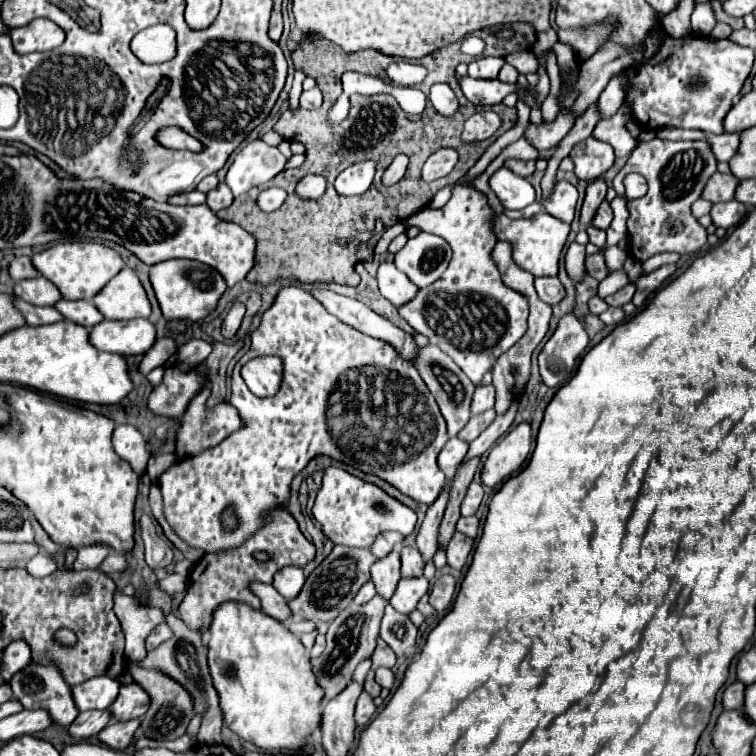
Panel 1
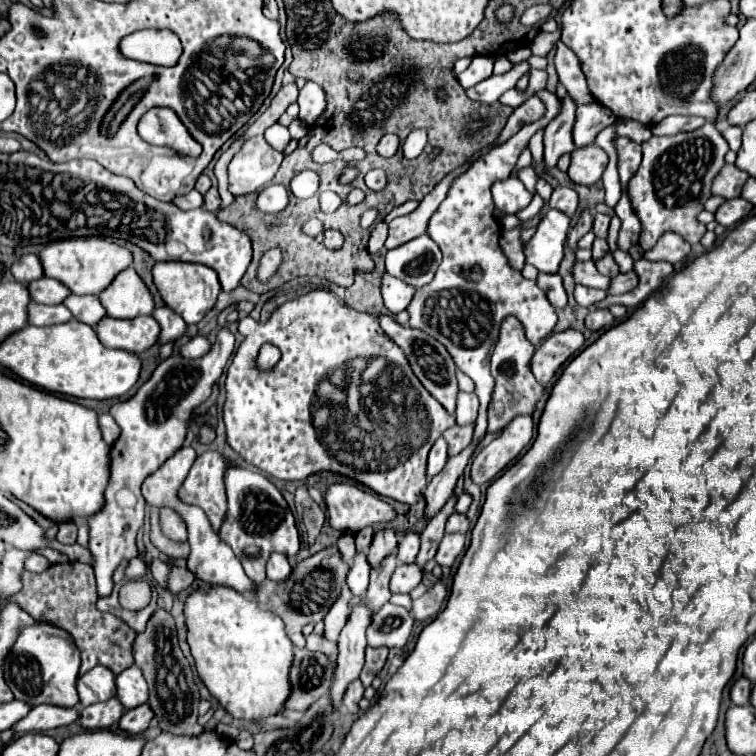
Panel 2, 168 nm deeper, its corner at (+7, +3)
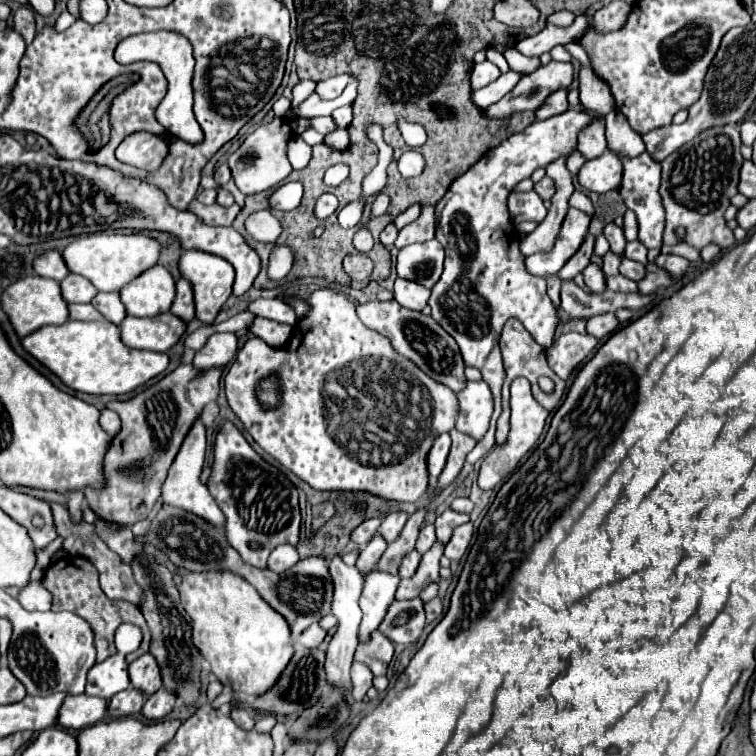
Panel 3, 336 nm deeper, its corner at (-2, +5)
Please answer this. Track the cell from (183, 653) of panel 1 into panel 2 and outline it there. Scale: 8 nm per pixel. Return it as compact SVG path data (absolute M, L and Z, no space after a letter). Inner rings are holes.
M158 558L152 559L150 562L150 570L152 570L152 578L156 584L160 586L166 586L166 578L168 578L168 572L170 572L170 566Z

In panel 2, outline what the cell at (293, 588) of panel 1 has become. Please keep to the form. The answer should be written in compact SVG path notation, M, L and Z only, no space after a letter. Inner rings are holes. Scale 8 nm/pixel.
M278 552L270 554L270 562L266 564L266 576L270 580L276 580L276 582L286 580L290 572L292 572L292 566L284 554L278 554Z

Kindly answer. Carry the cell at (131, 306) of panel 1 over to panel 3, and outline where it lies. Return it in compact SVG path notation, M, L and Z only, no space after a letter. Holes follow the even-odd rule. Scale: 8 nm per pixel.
M157 264L123 286L119 294L129 316L155 316L171 308L175 282L171 274Z

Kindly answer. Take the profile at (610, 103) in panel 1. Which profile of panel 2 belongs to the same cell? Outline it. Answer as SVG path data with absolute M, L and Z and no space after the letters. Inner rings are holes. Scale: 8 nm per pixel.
M598 102L578 106L576 108L576 122L574 122L574 130L572 130L572 138L574 138L576 148L592 144L596 134L606 124L612 124L614 120L616 120L616 116L610 110L606 110L606 106L598 104Z

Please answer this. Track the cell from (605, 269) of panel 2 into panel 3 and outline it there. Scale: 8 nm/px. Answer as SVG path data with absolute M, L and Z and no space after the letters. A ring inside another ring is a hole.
M623 258L623 260L621 260L621 266L619 266L619 272L621 272L623 276L631 278L631 280L639 280L639 278L643 278L643 274L645 274L645 266L639 264L639 262L633 262L633 260Z

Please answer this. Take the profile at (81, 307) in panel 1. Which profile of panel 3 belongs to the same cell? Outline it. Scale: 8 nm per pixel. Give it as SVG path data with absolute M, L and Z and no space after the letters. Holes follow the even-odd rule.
M99 292L95 296L95 300L91 300L91 304L95 306L95 310L99 310L113 324L119 324L127 314L123 302L119 300L119 294L103 294L103 292Z

